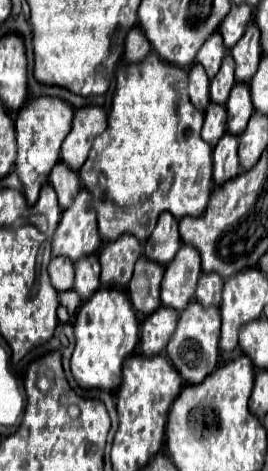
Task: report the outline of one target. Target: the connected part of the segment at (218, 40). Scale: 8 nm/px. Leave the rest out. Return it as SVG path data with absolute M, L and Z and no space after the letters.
M214 33L198 51L196 55L196 61L200 61L200 65L204 65L206 73L208 73L208 79L212 79L220 65L222 65L222 59L226 55L226 49L224 49L224 43L222 43L222 35L220 33Z

